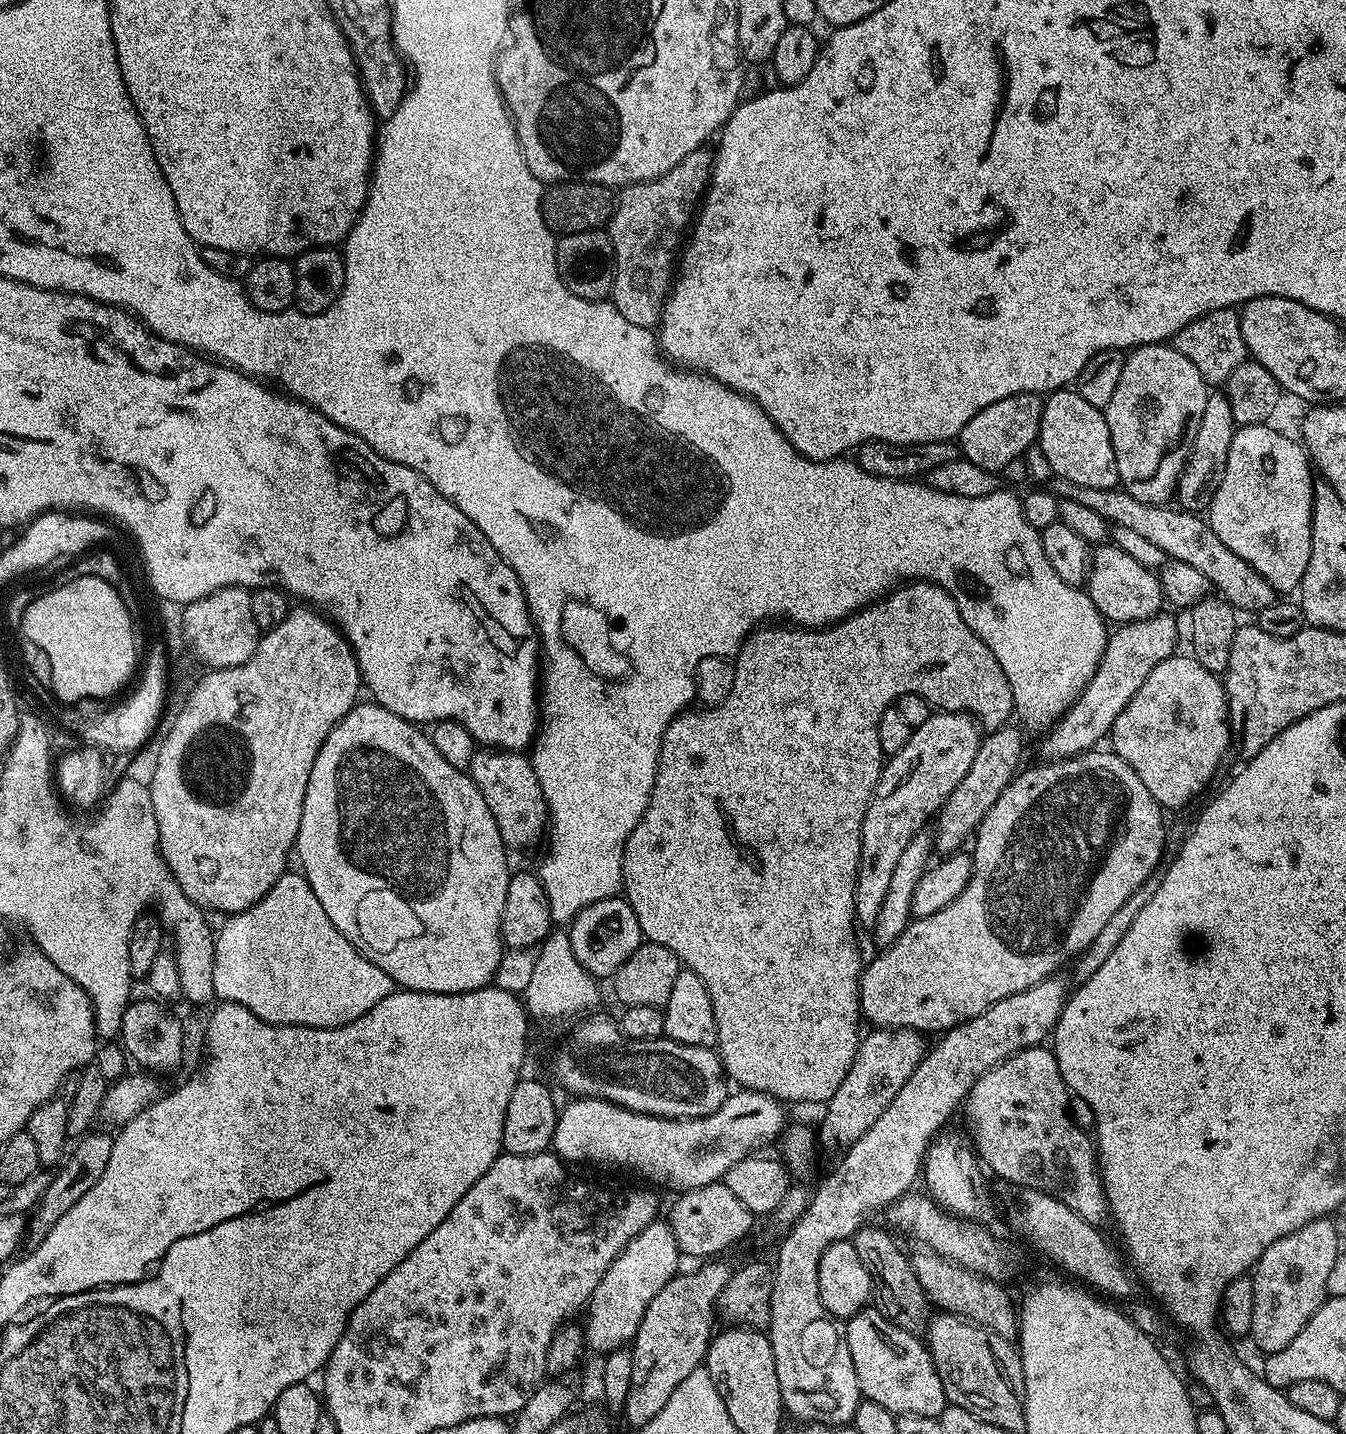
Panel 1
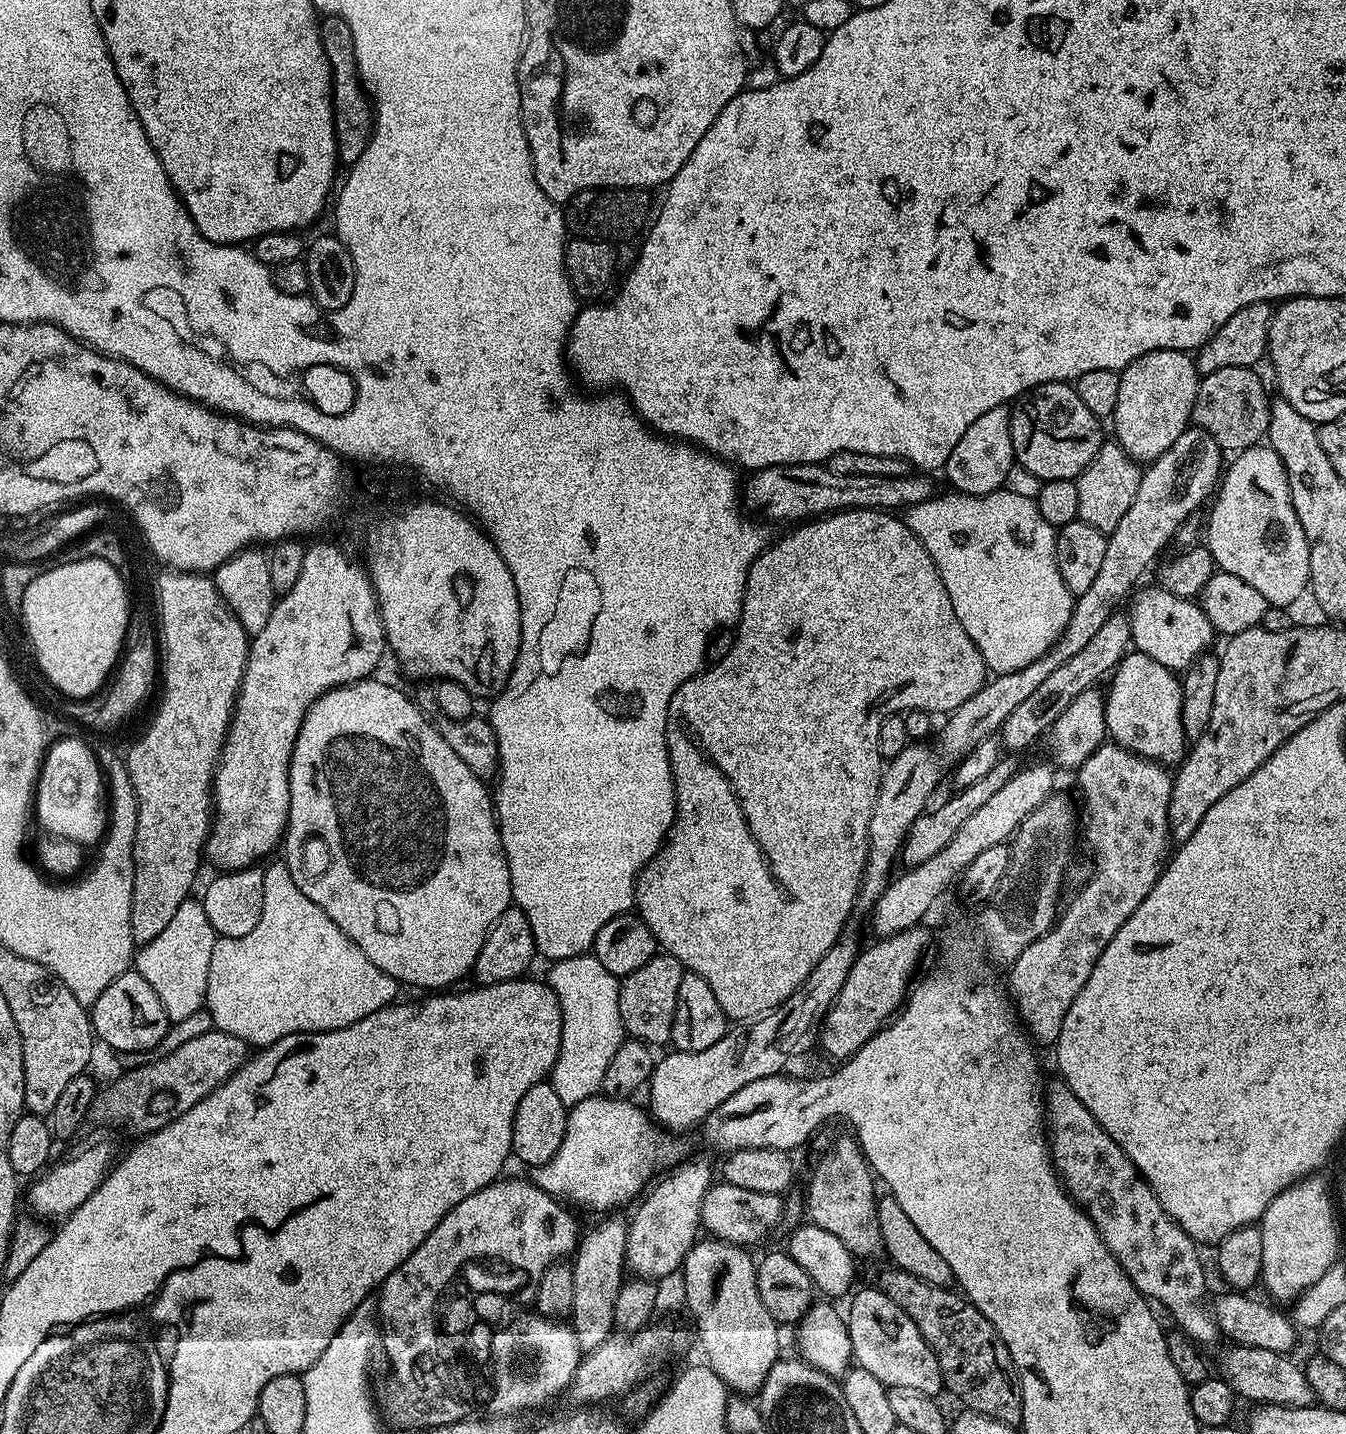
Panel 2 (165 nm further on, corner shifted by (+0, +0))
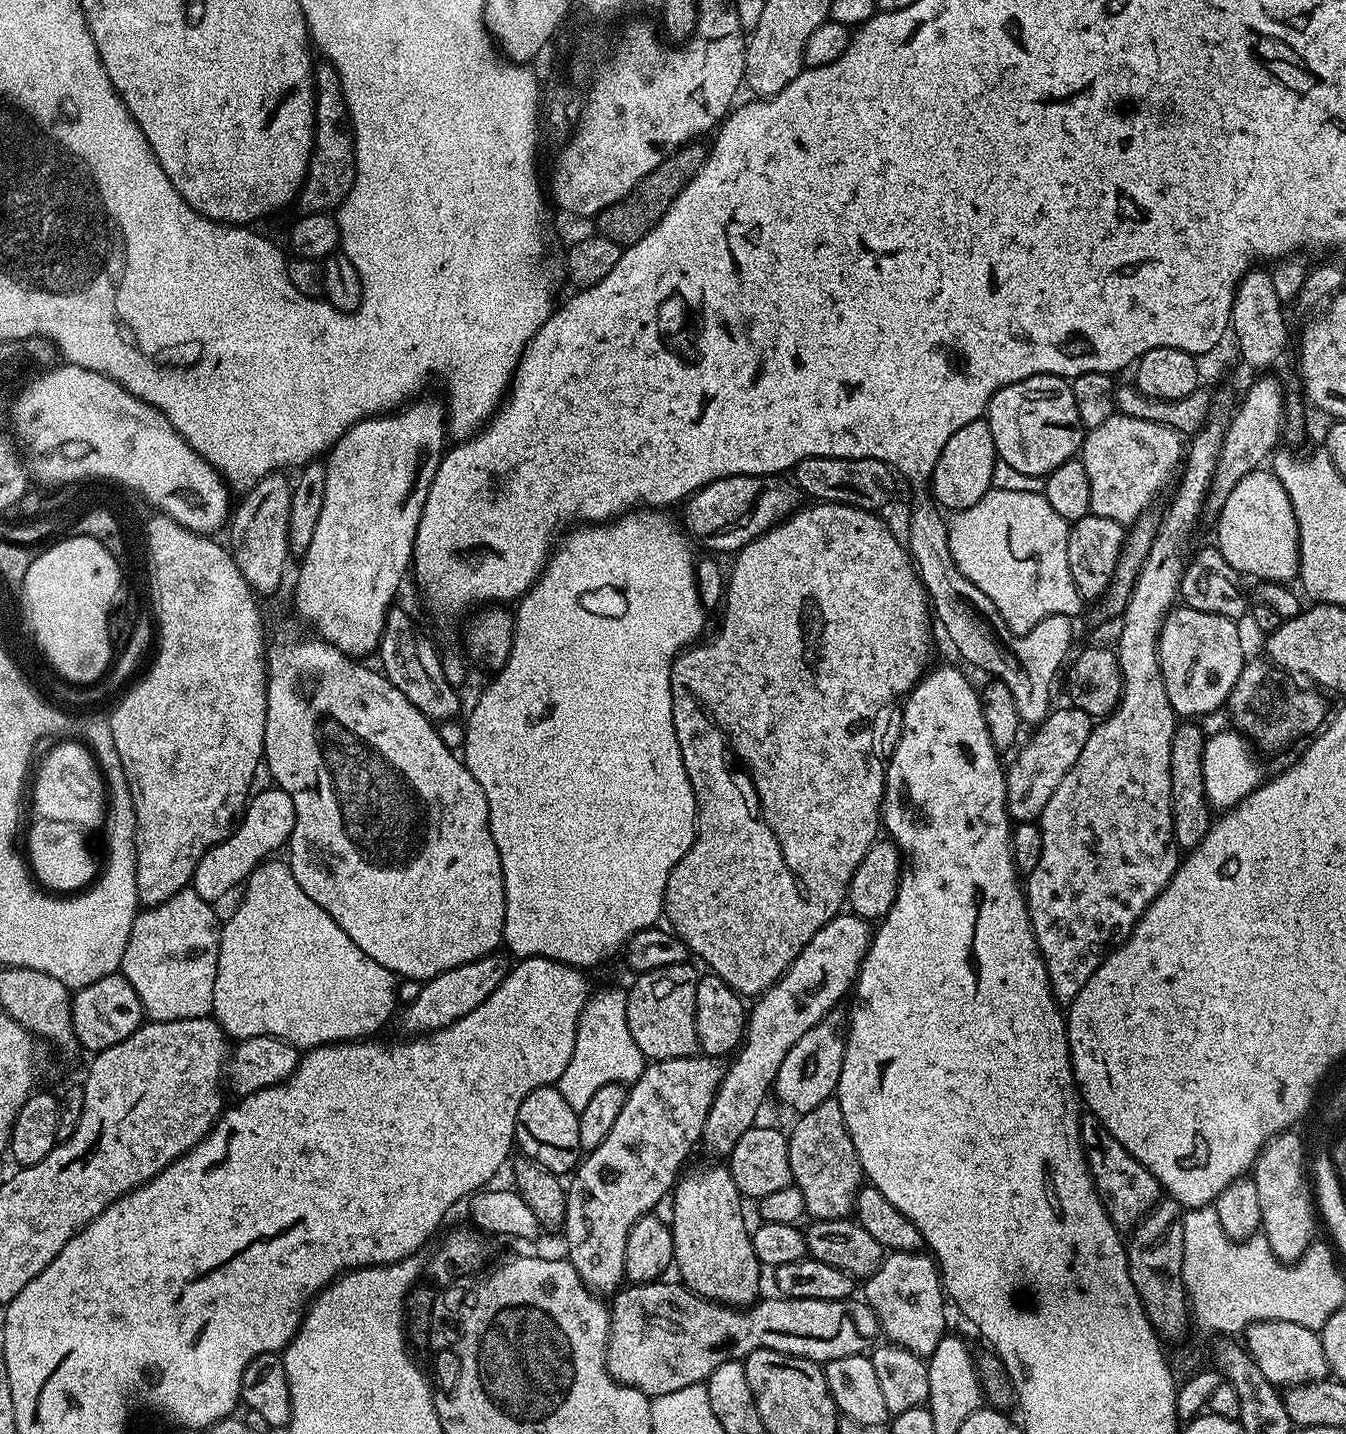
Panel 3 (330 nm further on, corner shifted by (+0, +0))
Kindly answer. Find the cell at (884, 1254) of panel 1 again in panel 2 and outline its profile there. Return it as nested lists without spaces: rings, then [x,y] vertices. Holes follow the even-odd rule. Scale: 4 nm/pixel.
[[[847,1135],[838,1137],[813,1166],[808,1176],[808,1189],[802,1192],[806,1216],[811,1223],[822,1226],[822,1230],[836,1235],[853,1256],[881,1255],[884,1243],[876,1209],[878,1184],[855,1135]]]

